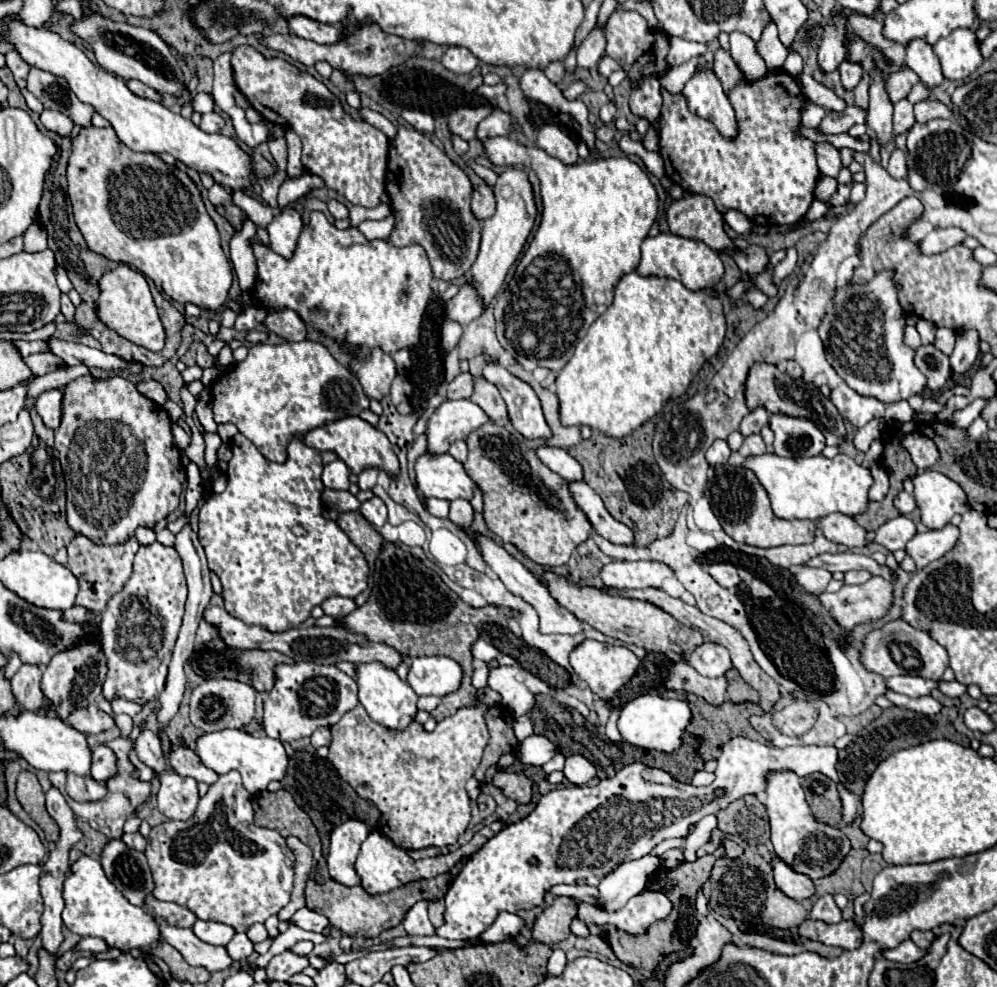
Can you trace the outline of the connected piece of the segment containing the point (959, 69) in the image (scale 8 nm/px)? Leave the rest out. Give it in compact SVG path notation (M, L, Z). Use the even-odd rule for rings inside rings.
M956 28L950 36L934 44L934 54L940 58L942 74L948 80L968 78L980 64L980 42L970 28Z

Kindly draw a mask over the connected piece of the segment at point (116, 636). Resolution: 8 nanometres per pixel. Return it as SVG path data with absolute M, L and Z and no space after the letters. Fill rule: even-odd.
M158 540L148 546L140 546L130 580L100 612L102 648L108 658L108 676L102 688L106 700L122 696L134 702L148 702L160 696L166 684L166 672L178 638L178 628L182 626L184 602L186 576L182 572L182 558L178 552L172 546L162 546Z

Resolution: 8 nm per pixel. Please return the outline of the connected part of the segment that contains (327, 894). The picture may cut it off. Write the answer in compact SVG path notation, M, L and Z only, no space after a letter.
M460 860L448 874L430 878L430 880L418 880L418 882L410 882L404 884L402 888L396 888L388 894L378 894L378 896L370 896L362 886L342 886L333 879L323 884L316 884L314 873L311 873L306 883L305 899L306 906L322 916L326 916L330 920L330 924L338 930L342 930L348 936L378 936L384 928L396 926L402 922L404 914L408 912L410 906L414 906L418 900L432 900L432 898L442 898L448 892L448 878L456 878L456 874L460 872L460 868L464 866L464 860Z

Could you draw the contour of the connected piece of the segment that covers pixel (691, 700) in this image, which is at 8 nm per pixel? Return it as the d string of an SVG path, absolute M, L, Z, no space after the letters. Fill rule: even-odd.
M686 694L688 696L688 704L690 704L690 710L692 710L692 720L687 727L687 732L701 736L704 741L698 749L700 757L704 761L713 760L718 758L718 754L722 753L722 746L726 743L726 740L730 740L736 730L738 734L750 738L750 740L758 740L758 742L764 742L764 738L750 726L748 718L752 714L762 714L764 710L758 706L758 704L750 704L750 702L742 702L742 704L734 704L734 702L726 702L726 704L720 704L720 706L712 706L712 704L706 704L706 700L698 698L698 696L692 696L692 694ZM734 720L738 720L738 724L734 724ZM736 726L736 728L734 728Z

